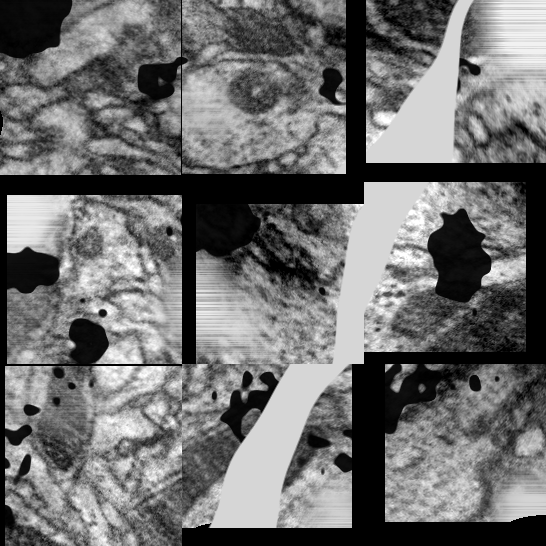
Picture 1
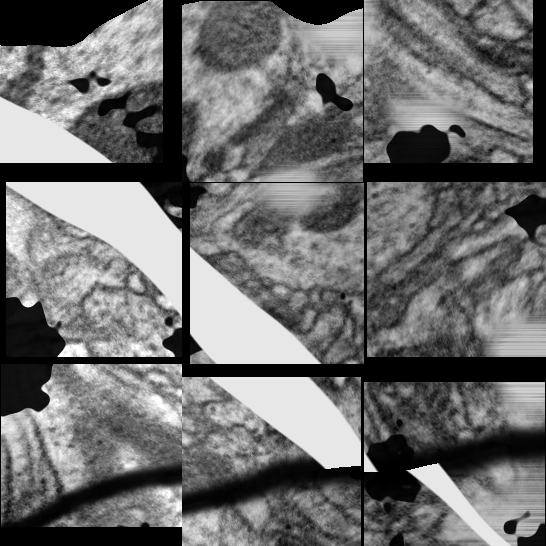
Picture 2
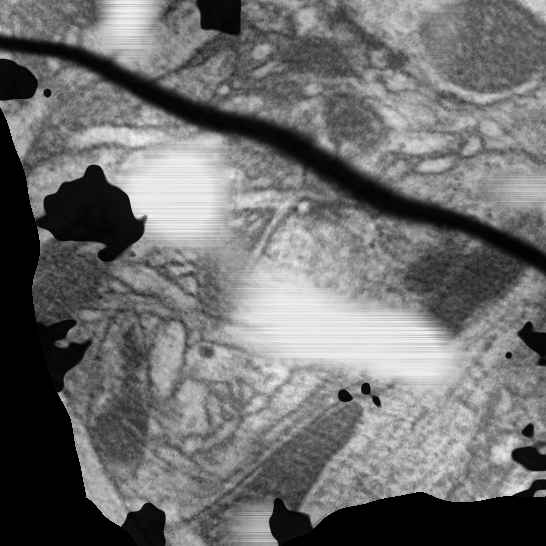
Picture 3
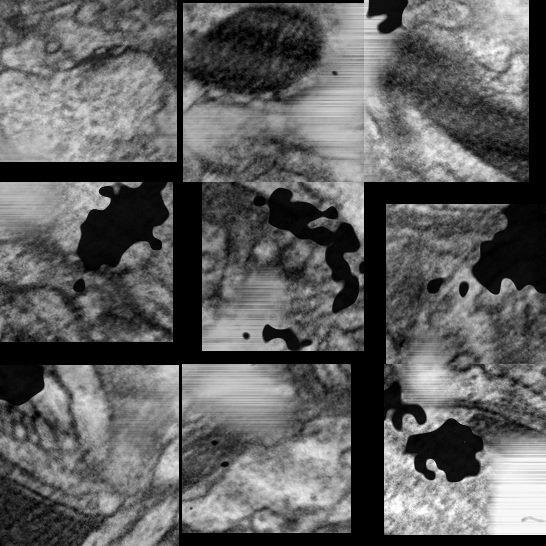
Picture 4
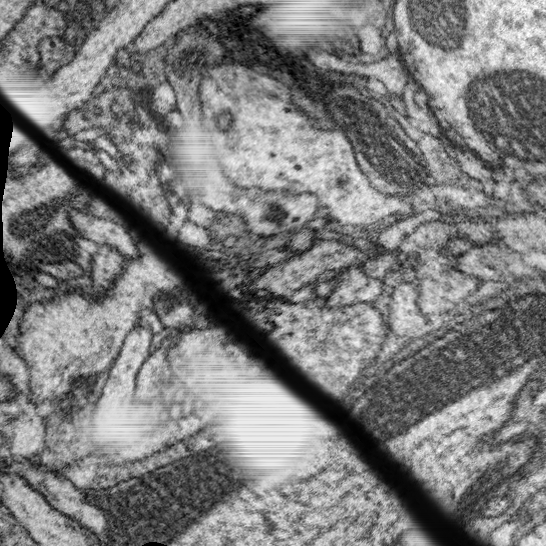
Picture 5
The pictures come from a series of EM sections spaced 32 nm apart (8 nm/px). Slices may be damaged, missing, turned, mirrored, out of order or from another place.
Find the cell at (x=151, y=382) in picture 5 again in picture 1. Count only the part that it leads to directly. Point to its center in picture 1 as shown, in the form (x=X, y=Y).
(x=108, y=430)

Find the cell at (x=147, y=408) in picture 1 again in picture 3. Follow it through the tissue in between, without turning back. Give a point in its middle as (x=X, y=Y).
(x=215, y=407)

